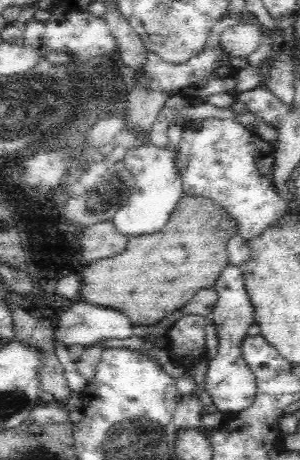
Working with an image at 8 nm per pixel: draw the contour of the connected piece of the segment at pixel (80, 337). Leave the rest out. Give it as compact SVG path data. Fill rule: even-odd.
M85 300L66 309L57 322L55 338L67 347L71 344L95 345L103 338L129 338L133 324L119 310L107 310Z

